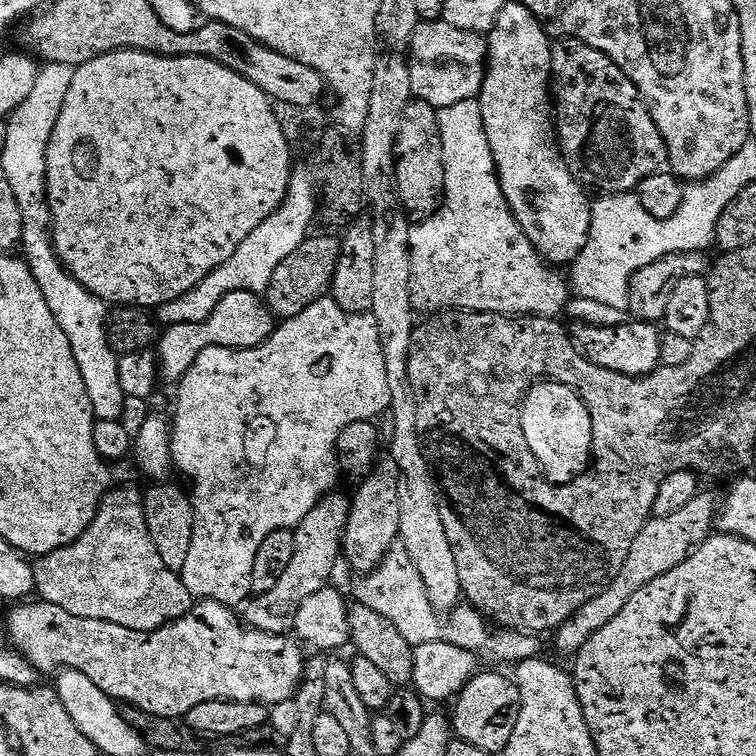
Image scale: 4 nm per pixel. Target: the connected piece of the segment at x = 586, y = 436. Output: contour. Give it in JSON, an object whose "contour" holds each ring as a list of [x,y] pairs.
{"contour":[[[537,382],[529,388],[520,407],[522,434],[526,434],[534,458],[553,484],[575,480],[589,467],[594,456],[594,416],[576,392],[579,391],[567,384]]]}

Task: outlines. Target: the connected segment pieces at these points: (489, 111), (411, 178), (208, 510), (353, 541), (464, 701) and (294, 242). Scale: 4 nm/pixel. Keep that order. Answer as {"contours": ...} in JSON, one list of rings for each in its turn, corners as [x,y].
{"contours":[[[[509,2],[509,4],[501,10],[498,14],[498,18],[494,22],[492,31],[487,33],[486,39],[488,41],[488,62],[484,70],[484,81],[480,87],[478,103],[482,110],[482,122],[486,126],[486,138],[490,142],[490,154],[494,158],[496,176],[500,180],[502,194],[506,198],[506,202],[510,206],[510,210],[514,214],[514,218],[518,222],[518,226],[522,226],[522,230],[526,234],[526,238],[530,238],[530,242],[536,248],[536,253],[543,256],[549,265],[560,266],[556,264],[564,264],[564,266],[571,266],[571,264],[573,264],[578,258],[578,254],[582,254],[582,250],[588,241],[590,222],[592,221],[592,200],[590,199],[589,193],[586,191],[584,185],[577,182],[574,178],[574,174],[570,174],[570,170],[564,161],[564,156],[560,153],[558,137],[554,127],[554,116],[550,111],[553,41],[540,25],[540,20],[538,18],[534,18],[534,14],[530,14],[530,10],[526,10],[526,6],[522,6],[518,2]]],[[[413,99],[402,114],[396,138],[396,185],[400,204],[413,221],[427,220],[433,216],[444,199],[446,170],[442,158],[442,134],[436,117],[437,109],[426,102]]],[[[325,298],[306,306],[297,316],[289,316],[277,327],[272,337],[256,348],[207,348],[197,354],[194,366],[178,381],[176,392],[176,421],[171,421],[172,464],[181,468],[192,479],[196,489],[191,489],[194,506],[194,542],[190,542],[190,554],[186,557],[186,566],[180,574],[186,590],[197,601],[217,600],[229,606],[243,605],[253,595],[252,575],[254,558],[258,555],[258,546],[266,542],[274,530],[295,529],[296,525],[314,510],[314,506],[323,496],[333,491],[335,482],[342,476],[342,469],[336,459],[338,434],[350,426],[350,422],[359,420],[375,421],[387,408],[390,408],[390,382],[386,382],[386,358],[382,354],[382,342],[376,320],[371,314],[359,316],[350,314],[338,306],[331,298]]],[[[372,470],[367,473],[364,485],[357,490],[352,500],[350,518],[344,527],[344,543],[342,545],[342,556],[356,574],[367,574],[372,572],[386,554],[392,551],[400,535],[400,499],[398,498],[398,482],[395,471],[376,472]]],[[[477,671],[470,683],[460,691],[460,695],[455,697],[455,704],[456,713],[451,713],[450,719],[459,739],[470,746],[478,746],[478,750],[486,750],[489,754],[499,754],[506,742],[510,742],[510,734],[514,734],[520,713],[520,691],[511,675]]],[[[296,212],[292,216],[292,220],[286,224],[286,228],[280,228],[274,222],[262,222],[262,226],[258,226],[258,230],[251,232],[246,238],[246,242],[242,242],[242,246],[238,246],[238,250],[234,250],[234,254],[230,254],[230,258],[226,258],[226,262],[222,262],[222,266],[218,266],[209,276],[202,278],[202,282],[198,282],[198,286],[194,286],[194,290],[182,294],[182,298],[169,304],[161,304],[158,309],[159,323],[164,326],[201,324],[206,322],[206,318],[210,318],[210,314],[214,314],[214,306],[218,306],[218,302],[222,302],[222,298],[226,298],[226,294],[235,292],[267,293],[270,278],[274,278],[274,270],[278,270],[281,262],[289,254],[294,254],[294,250],[298,250],[298,246],[302,246],[302,242],[308,239],[313,231],[312,227],[314,227],[314,221],[308,217],[306,212]]]]}

